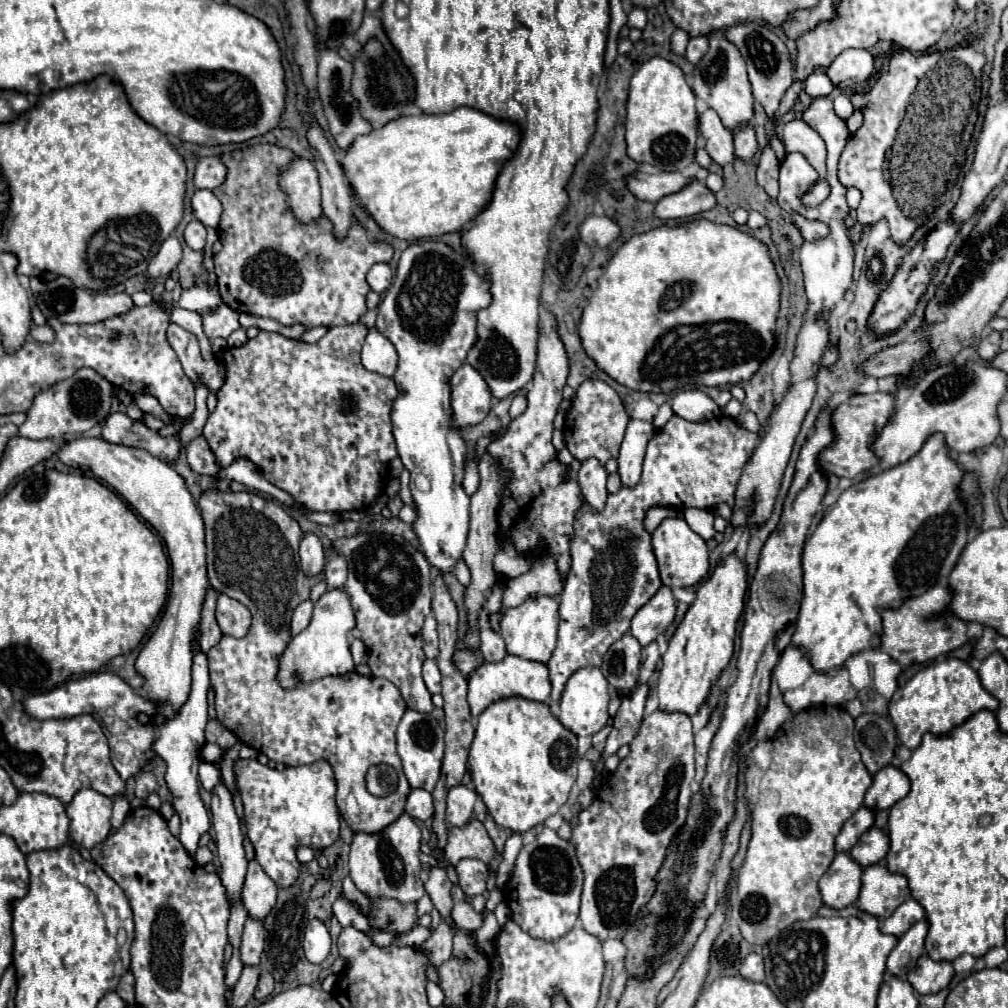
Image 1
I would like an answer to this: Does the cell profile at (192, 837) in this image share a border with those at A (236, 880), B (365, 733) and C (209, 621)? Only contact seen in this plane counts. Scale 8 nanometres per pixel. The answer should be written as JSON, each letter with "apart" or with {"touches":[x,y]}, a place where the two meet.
{"A":{"touches":[210,817]},"B":{"touches":[208,669]},"C":{"touches":[201,650]}}

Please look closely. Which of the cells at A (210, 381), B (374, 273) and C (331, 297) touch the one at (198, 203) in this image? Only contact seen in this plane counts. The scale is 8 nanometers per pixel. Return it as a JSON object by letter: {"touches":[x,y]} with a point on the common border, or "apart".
{"A":"apart","B":"apart","C":{"touches":[220,204]}}

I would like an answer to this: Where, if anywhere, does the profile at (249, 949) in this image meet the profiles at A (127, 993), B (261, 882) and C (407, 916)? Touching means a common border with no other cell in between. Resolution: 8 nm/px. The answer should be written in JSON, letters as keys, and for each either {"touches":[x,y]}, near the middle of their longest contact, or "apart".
{"A":"apart","B":{"touches":[255,919]},"C":"apart"}

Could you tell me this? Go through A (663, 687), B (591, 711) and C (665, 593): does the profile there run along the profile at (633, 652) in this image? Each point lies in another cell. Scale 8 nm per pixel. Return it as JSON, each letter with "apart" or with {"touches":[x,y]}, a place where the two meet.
{"A":"apart","B":{"touches":[606,679]},"C":{"touches":[635,638]}}

